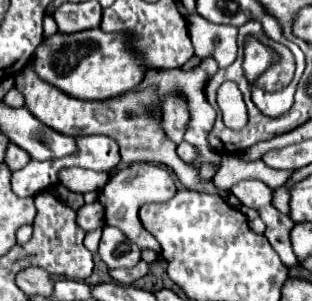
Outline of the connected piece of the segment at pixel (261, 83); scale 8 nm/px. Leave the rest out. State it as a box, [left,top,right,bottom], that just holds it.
[254,35,294,91]

